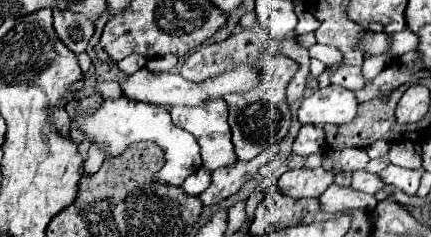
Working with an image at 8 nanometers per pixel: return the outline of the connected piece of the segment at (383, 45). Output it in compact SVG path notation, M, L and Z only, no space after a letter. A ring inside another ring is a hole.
M367 33L367 35L361 39L361 49L363 49L367 55L383 53L383 51L387 51L387 43L391 43L389 33Z

